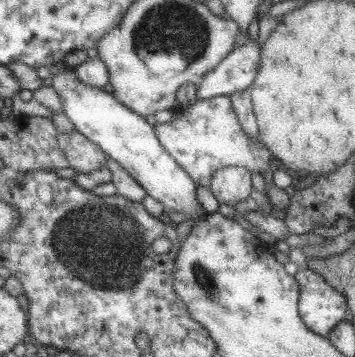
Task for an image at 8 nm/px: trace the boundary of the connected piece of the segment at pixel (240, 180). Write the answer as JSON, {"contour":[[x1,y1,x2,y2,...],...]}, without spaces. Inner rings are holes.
{"contour":[[222,168,210,179,210,192,218,204,234,206,250,196,251,174,244,168]]}

